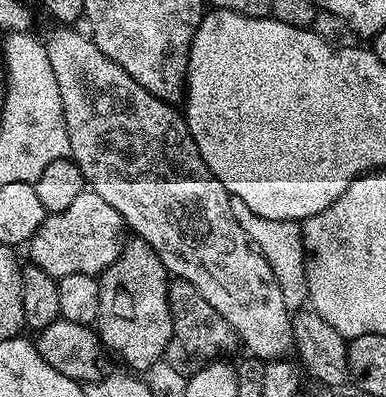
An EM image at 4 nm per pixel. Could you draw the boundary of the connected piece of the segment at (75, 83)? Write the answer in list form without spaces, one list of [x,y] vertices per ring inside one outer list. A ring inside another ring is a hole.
[[[58,24],[53,28],[57,29],[51,30],[47,35],[44,34],[45,50],[47,51],[47,59],[51,59],[51,69],[55,71],[55,79],[59,79],[59,95],[63,99],[63,111],[67,123],[69,157],[85,177],[86,186],[95,195],[99,195],[99,199],[111,203],[111,207],[115,207],[115,211],[119,211],[119,215],[124,219],[126,226],[132,232],[134,229],[137,232],[134,234],[140,240],[146,241],[157,252],[163,267],[168,269],[174,278],[191,283],[191,287],[195,287],[195,291],[199,291],[199,295],[203,295],[203,299],[207,299],[207,303],[211,303],[211,307],[215,307],[215,311],[219,311],[219,315],[223,315],[225,322],[236,331],[238,342],[242,346],[246,345],[249,348],[246,350],[252,356],[264,362],[288,358],[294,348],[293,317],[287,303],[283,303],[283,291],[279,291],[279,283],[275,280],[275,271],[267,263],[267,259],[262,253],[253,246],[253,242],[249,240],[243,227],[239,227],[239,219],[235,219],[235,215],[231,211],[229,192],[225,190],[223,183],[219,183],[219,179],[215,179],[215,175],[211,175],[207,163],[203,163],[203,159],[199,155],[199,147],[195,143],[195,139],[191,139],[191,131],[187,127],[182,110],[176,104],[151,95],[151,91],[147,91],[147,87],[139,87],[139,83],[135,83],[135,79],[131,79],[131,75],[127,75],[127,71],[123,71],[123,67],[119,67],[119,63],[107,59],[107,55],[103,55],[103,51],[99,51],[99,47],[93,42],[92,36],[85,34],[84,37],[77,30],[77,27]]]

